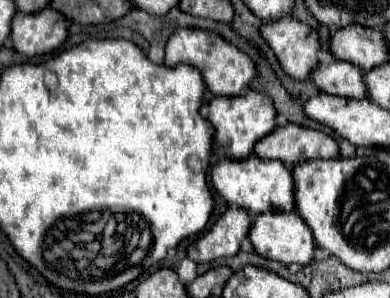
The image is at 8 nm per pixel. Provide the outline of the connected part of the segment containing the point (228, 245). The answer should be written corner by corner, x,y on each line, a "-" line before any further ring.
232,206
214,222
214,226
206,234
202,234
186,250
186,256
196,264
234,256
240,248
240,242
248,236
248,226
248,212
240,210
238,206

